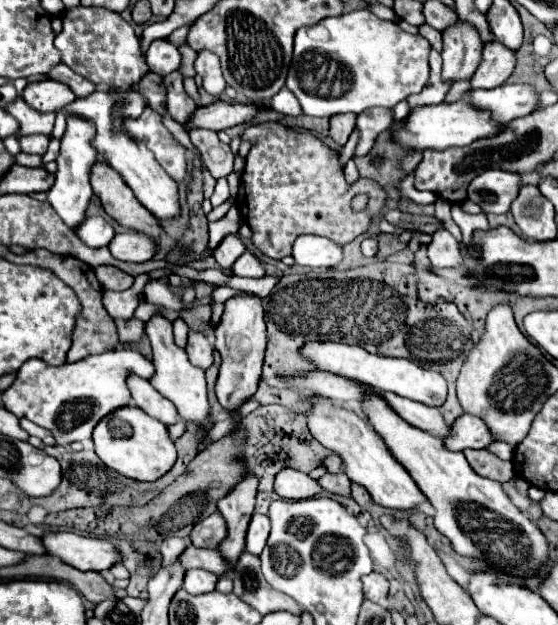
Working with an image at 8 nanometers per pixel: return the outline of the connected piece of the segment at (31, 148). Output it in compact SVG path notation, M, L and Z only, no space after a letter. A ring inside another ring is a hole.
M34 134L34 136L22 136L20 138L22 152L40 154L40 156L48 150L48 142L50 142L50 136L44 136L44 134Z

